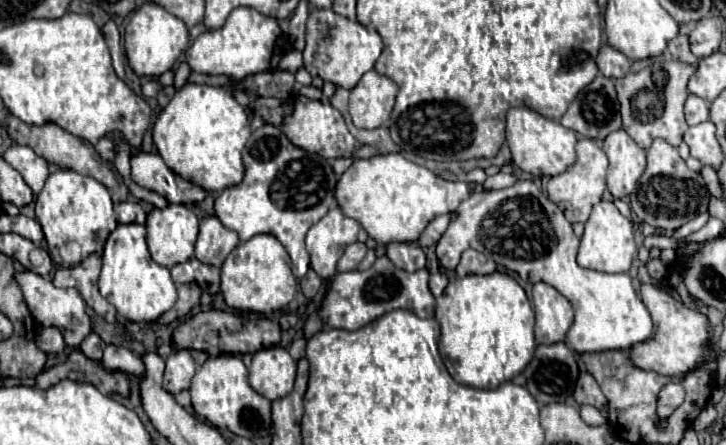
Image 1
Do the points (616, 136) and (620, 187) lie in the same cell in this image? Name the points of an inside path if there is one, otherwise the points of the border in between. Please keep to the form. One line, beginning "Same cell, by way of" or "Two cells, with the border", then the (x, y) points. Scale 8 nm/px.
Same cell, by way of (623, 142)

